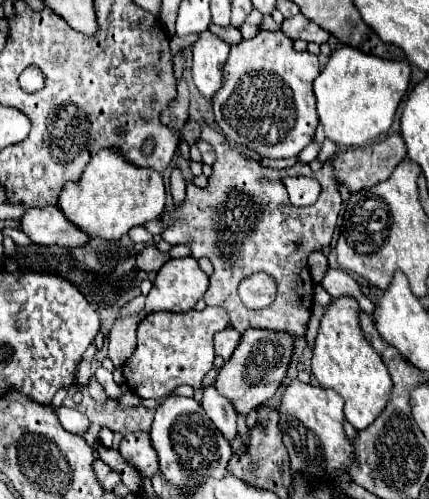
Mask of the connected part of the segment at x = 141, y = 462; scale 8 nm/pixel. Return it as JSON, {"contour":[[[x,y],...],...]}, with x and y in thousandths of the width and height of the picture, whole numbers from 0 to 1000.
{"contour":[[[301,866],[277,894],[282,914],[305,926],[329,950],[338,950],[343,958],[357,958],[357,950],[371,946],[371,922],[366,922],[366,906],[352,894],[347,882],[347,866]]]}

